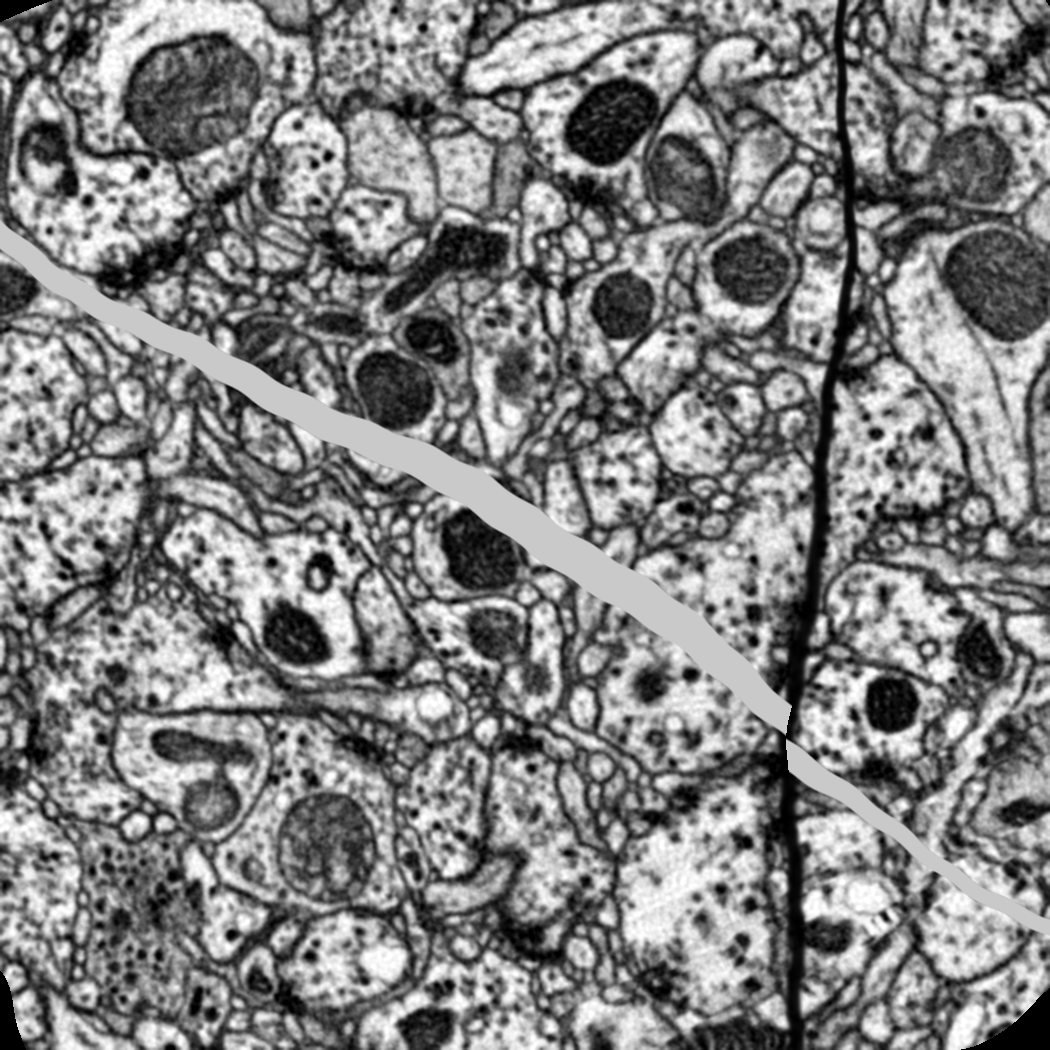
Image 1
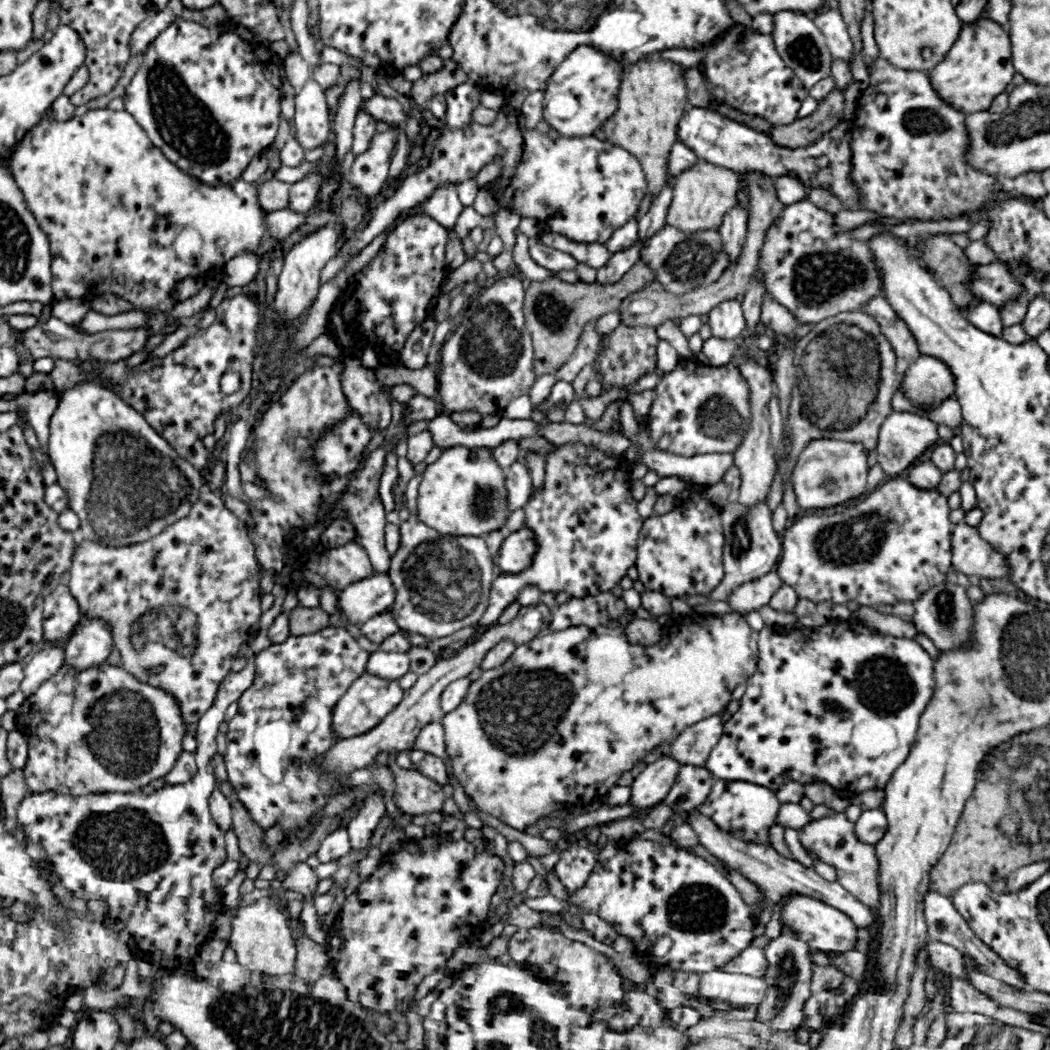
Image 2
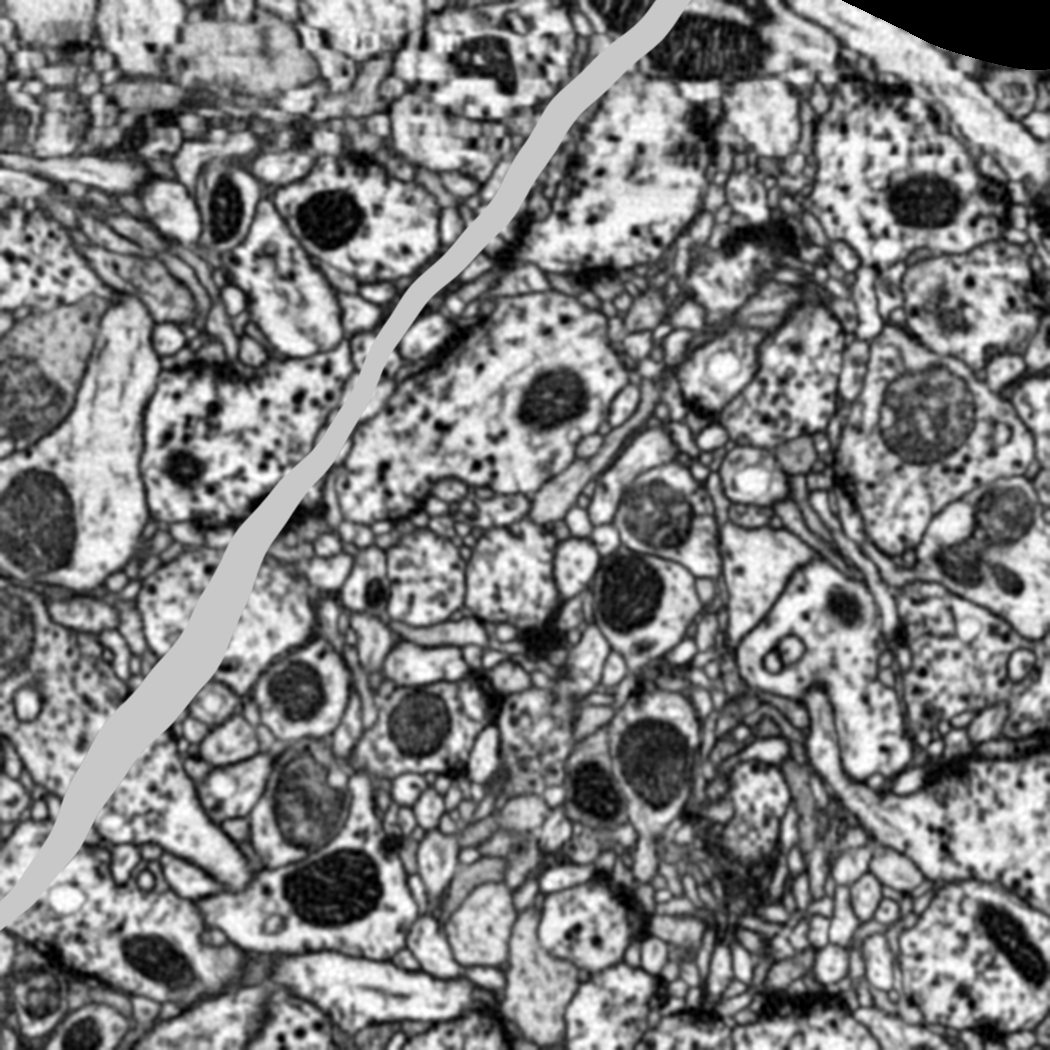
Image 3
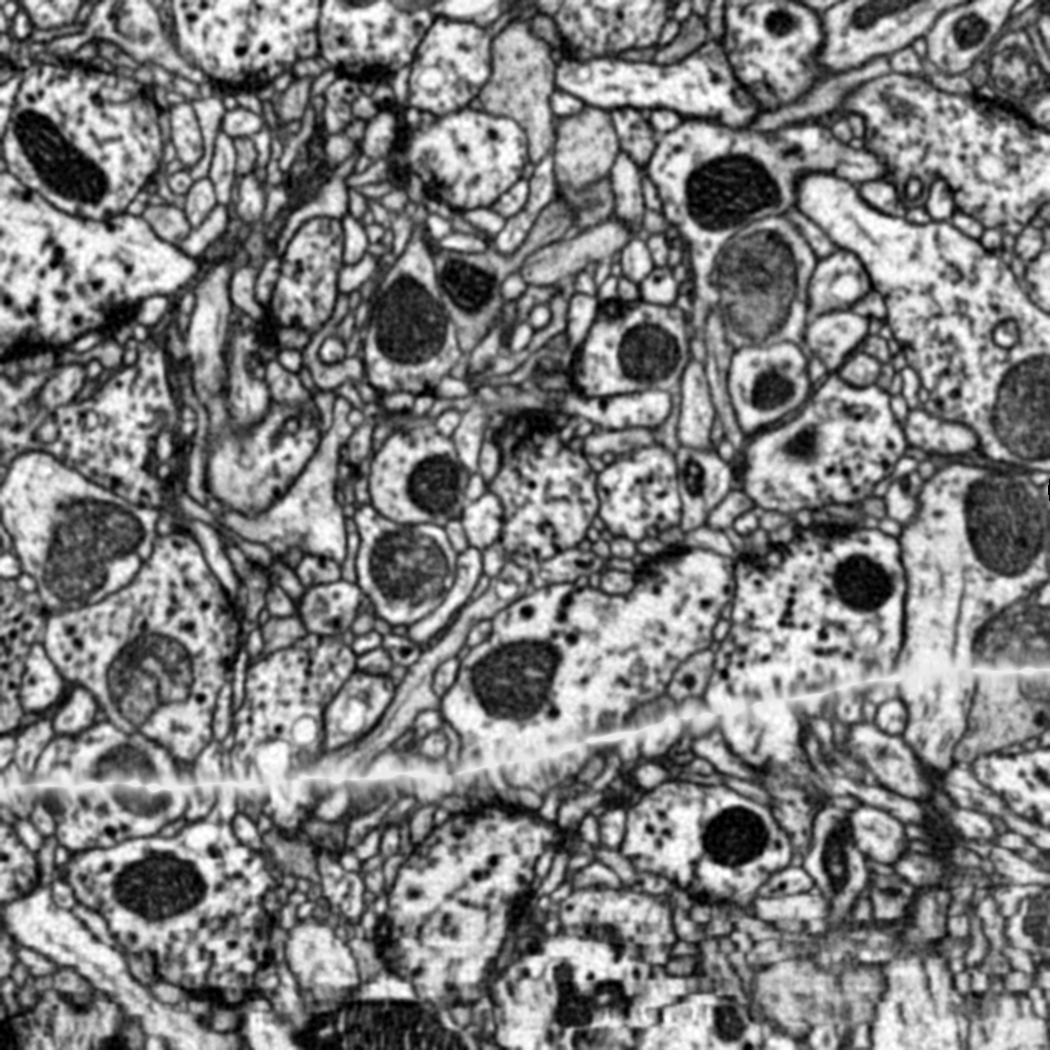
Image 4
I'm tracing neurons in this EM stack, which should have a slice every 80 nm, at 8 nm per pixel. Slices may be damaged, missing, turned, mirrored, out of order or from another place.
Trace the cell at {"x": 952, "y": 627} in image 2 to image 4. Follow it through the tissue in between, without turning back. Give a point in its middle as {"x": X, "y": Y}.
{"x": 900, "y": 504}

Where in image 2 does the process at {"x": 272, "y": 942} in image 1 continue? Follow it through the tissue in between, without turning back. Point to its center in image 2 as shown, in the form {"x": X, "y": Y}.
{"x": 91, "y": 644}

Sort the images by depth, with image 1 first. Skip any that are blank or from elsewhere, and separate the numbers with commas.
1, 3, 4, 2

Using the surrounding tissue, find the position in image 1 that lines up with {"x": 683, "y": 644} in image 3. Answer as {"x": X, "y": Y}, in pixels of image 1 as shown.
{"x": 406, "y": 532}

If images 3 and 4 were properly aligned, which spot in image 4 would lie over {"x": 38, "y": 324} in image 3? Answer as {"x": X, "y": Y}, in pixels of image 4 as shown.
{"x": 1022, "y": 724}

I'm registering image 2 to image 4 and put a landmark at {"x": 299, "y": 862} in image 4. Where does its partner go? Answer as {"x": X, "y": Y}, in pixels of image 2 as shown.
{"x": 264, "y": 847}

